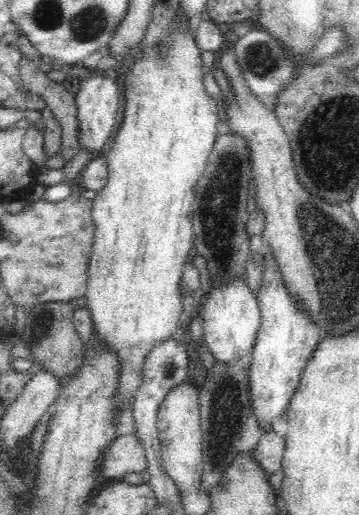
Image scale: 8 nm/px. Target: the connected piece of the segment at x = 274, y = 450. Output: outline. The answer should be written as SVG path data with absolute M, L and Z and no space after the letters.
M271 431L262 434L255 447L251 449L251 455L255 458L255 462L265 470L265 474L268 476L281 470L284 443L284 437Z

